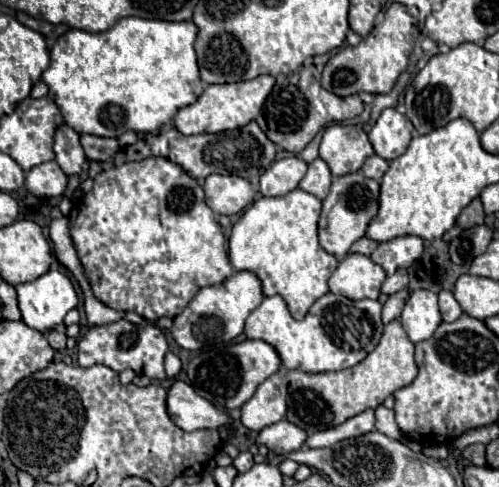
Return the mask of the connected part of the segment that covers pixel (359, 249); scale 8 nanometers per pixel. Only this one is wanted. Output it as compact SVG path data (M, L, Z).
M362 237L362 239L358 239L356 243L352 243L350 253L362 253L362 255L370 255L370 253L372 253L376 247L378 247L378 243L376 243L376 241L372 241L372 239L368 239L368 237Z

